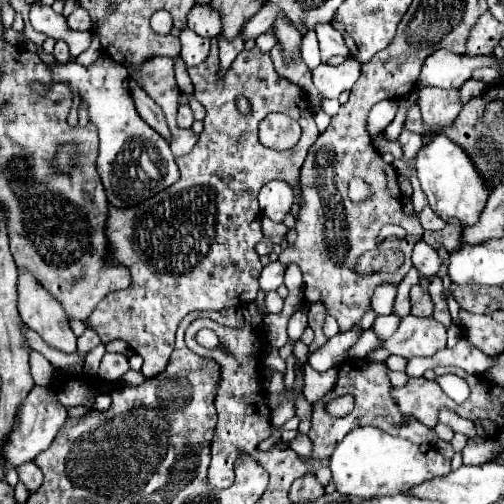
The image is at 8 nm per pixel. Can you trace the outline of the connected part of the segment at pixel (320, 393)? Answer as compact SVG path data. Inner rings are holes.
M308 362L304 365L304 386L303 396L309 404L319 402L329 390L333 390L337 382L337 370L331 368L327 372L317 372L309 366Z

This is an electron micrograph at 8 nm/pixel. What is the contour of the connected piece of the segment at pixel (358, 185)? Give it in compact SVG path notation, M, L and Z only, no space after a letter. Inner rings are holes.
M353 178L353 182L349 184L349 198L353 198L353 202L361 202L367 196L369 196L369 186L359 178Z

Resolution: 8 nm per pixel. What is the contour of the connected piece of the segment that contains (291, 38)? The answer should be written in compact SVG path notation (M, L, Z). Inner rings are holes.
M279 16L275 20L275 34L279 38L279 44L283 46L283 52L285 52L285 62L293 62L293 56L295 52L299 50L301 46L301 34L289 24L289 20L285 16Z

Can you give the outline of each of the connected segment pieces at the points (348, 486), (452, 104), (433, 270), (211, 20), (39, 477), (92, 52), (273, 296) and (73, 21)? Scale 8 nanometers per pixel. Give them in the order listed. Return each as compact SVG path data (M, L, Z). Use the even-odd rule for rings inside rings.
M359 426L349 432L335 448L329 460L329 468L333 472L333 484L339 494L375 498L407 494L411 488L427 480L447 476L451 472L451 458L441 456L433 446L419 446L405 438L383 434L373 426Z
M419 88L417 90L417 106L421 110L425 134L423 144L427 144L439 130L439 126L453 126L461 104L459 90L441 90L441 88Z
M421 240L413 250L413 266L419 270L421 276L435 276L441 268L441 258L437 250L433 250L429 244Z
M195 4L189 12L187 26L199 36L213 38L221 32L221 16L215 10L211 10L211 4Z
M29 462L29 464L25 464L25 466L19 466L19 476L21 476L21 482L23 482L31 492L35 492L35 490L41 486L41 482L43 482L44 479L43 472L37 468L35 462Z
M93 32L93 40L91 40L91 46L81 54L81 56L77 56L77 60L79 62L83 62L83 66L89 66L89 64L93 64L95 62L95 58L101 54L101 44L99 44L99 36L97 36L97 32Z
M269 292L265 298L265 306L271 314L279 314L283 310L283 298L277 292Z
M77 8L69 18L67 18L67 24L71 30L91 30L91 18L87 14L87 10L83 8Z

